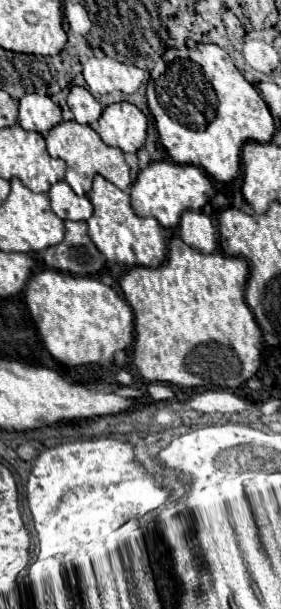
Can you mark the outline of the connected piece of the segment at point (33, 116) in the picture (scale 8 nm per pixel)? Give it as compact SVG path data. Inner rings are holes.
M25 94L19 100L19 124L25 130L33 130L45 136L61 120L61 108L49 96Z

